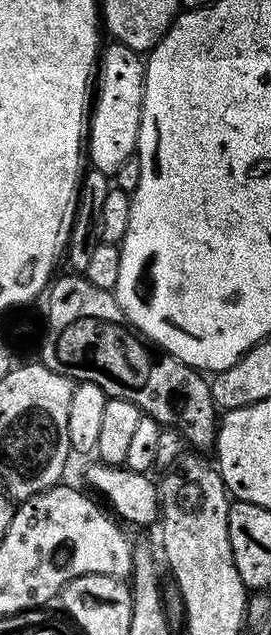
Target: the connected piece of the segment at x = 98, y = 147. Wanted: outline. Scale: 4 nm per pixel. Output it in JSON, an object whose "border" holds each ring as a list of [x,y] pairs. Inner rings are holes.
{"border":[[[112,41],[109,47],[103,48],[98,59],[98,74],[94,79],[94,99],[96,95],[96,108],[91,108],[90,122],[86,127],[86,155],[92,158],[91,166],[101,171],[103,175],[115,176],[118,165],[126,161],[136,150],[138,133],[140,132],[140,107],[144,103],[144,68],[145,60],[141,52],[130,49],[126,45]]]}

